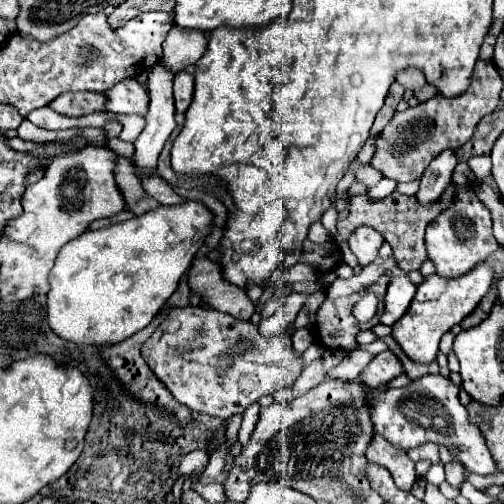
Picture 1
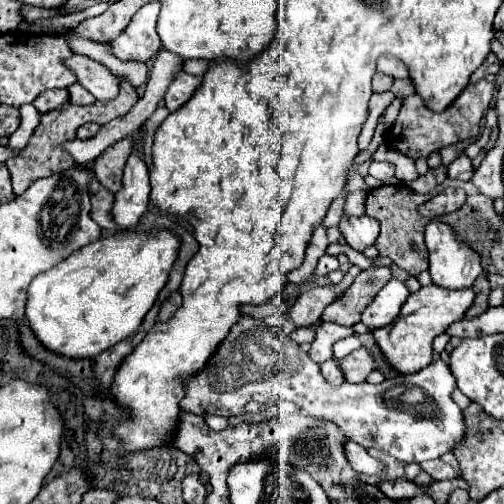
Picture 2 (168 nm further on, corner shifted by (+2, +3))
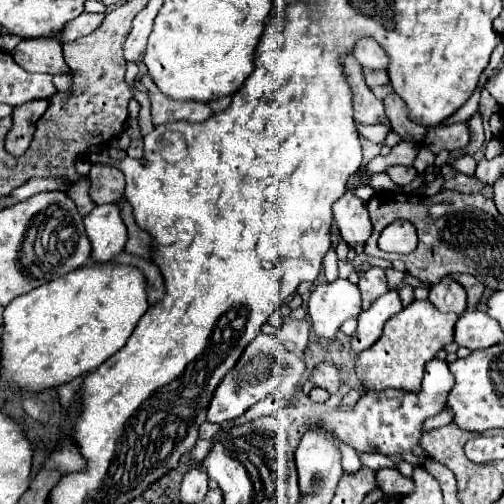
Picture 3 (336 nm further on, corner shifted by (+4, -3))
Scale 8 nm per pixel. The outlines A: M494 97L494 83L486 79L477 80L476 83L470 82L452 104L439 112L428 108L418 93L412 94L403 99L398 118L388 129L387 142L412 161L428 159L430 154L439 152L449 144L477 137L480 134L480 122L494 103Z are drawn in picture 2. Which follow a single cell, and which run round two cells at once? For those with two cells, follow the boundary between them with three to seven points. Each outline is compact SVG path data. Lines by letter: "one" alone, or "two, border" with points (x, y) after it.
A: one

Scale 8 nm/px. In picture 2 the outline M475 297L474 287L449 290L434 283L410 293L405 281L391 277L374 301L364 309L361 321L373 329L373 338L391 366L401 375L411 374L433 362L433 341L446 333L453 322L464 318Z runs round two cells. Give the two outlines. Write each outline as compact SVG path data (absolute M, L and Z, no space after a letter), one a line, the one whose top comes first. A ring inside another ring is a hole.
M391 277L374 297L374 301L362 312L362 323L370 325L372 329L386 327L399 317L402 305L409 294L411 293L405 281Z
M434 283L421 286L418 292L408 295L397 319L386 327L373 329L373 338L397 372L401 375L418 372L433 362L433 341L436 337L446 333L453 322L464 318L475 297L474 287L449 290Z

